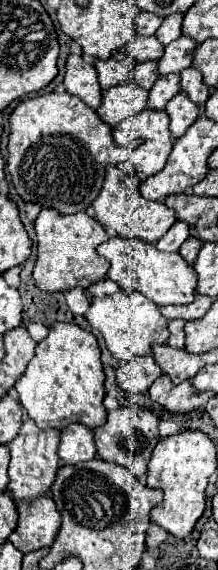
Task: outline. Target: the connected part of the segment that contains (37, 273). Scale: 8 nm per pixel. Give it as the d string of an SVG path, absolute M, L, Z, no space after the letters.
M41 209L35 219L37 231L37 261L33 269L35 285L41 291L65 291L69 287L89 287L95 281L107 277L109 261L97 253L99 243L107 241L105 227L89 217L85 211L75 215L61 215L57 209Z

